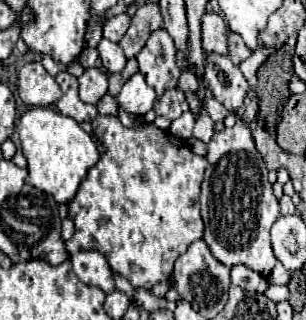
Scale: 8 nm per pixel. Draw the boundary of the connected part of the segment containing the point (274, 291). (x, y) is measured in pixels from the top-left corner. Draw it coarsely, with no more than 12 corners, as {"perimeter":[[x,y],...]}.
{"perimeter":[[268,285],[268,299],[274,303],[286,301],[290,297],[288,287]]}

